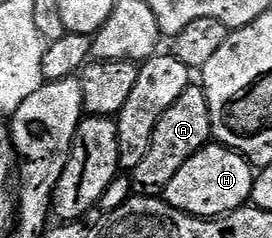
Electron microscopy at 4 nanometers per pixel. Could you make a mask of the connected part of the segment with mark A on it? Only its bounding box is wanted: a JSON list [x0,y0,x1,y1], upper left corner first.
[131,82,212,197]

